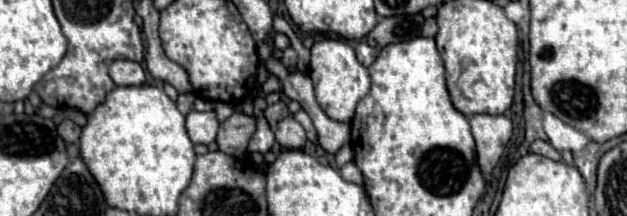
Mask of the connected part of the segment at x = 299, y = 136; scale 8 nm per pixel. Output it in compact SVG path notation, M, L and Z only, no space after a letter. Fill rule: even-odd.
M291 115L279 121L277 131L275 131L275 139L283 149L301 149L307 141L305 129Z

